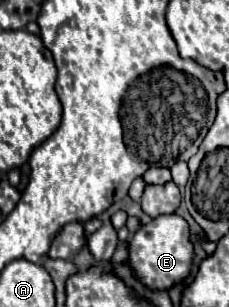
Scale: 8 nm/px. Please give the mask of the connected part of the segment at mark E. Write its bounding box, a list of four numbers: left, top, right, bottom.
[127,213,195,291]

